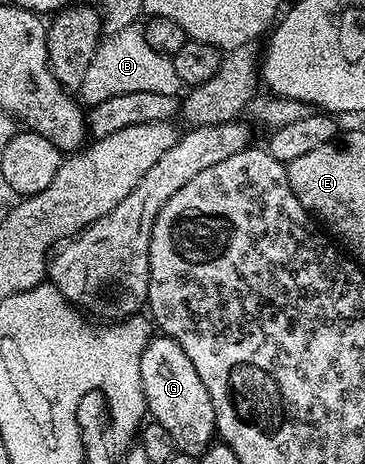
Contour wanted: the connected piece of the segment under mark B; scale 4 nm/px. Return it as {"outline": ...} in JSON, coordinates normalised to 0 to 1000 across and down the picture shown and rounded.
{"outline":[[[364,52],[307,69],[268,95],[260,123],[249,127],[249,138],[227,162],[216,209],[236,228],[252,231],[337,200],[419,196],[482,205],[496,190],[471,125],[416,106],[395,65],[378,52]]]}

